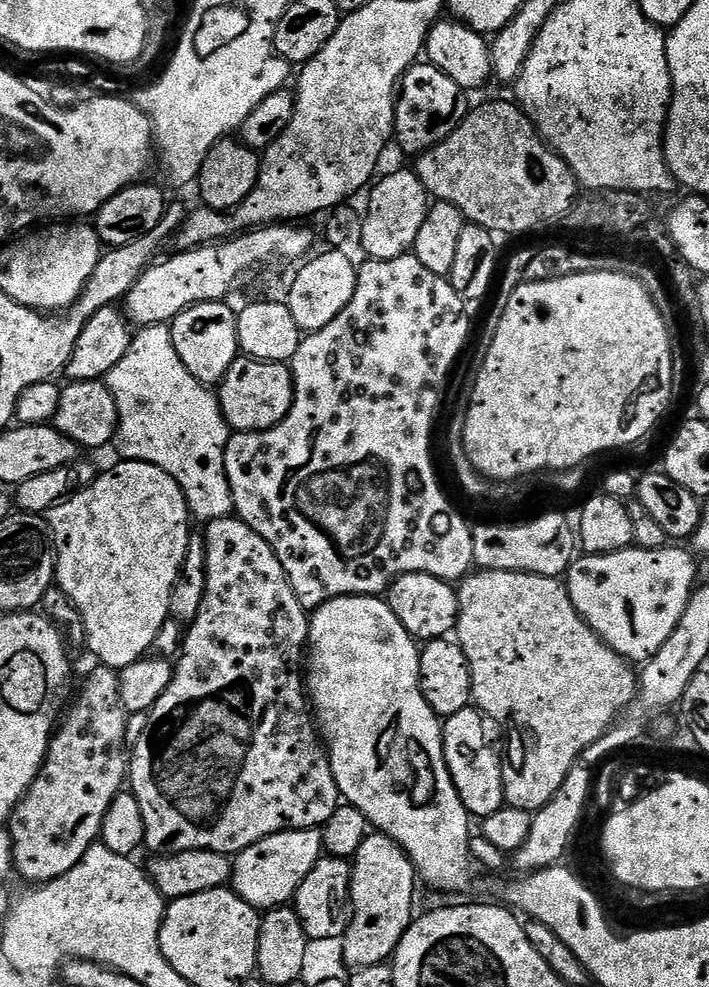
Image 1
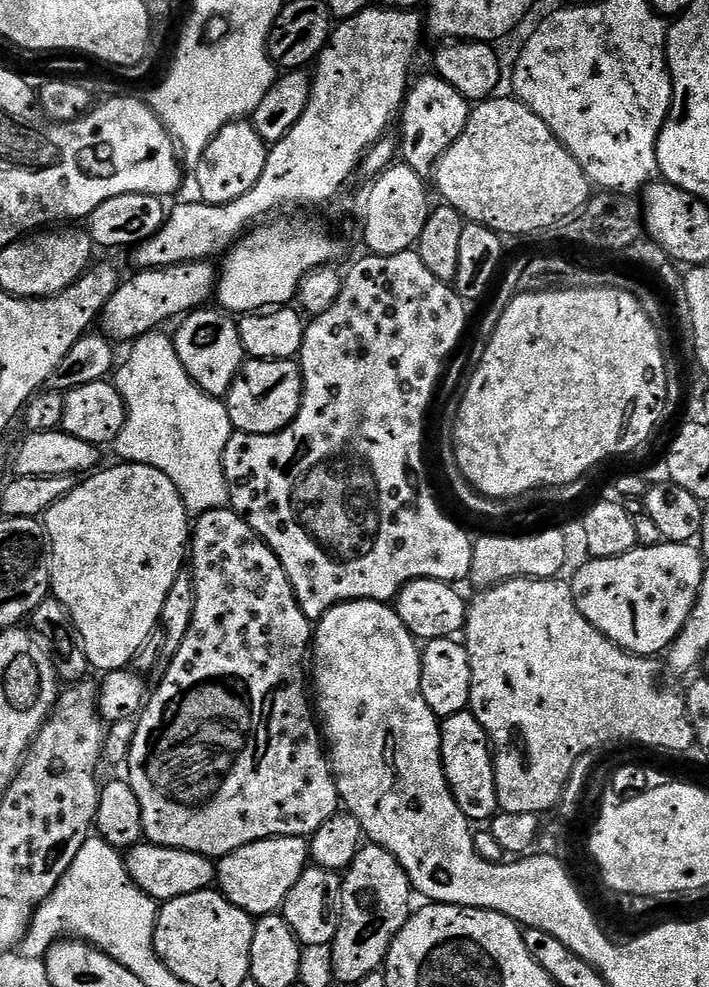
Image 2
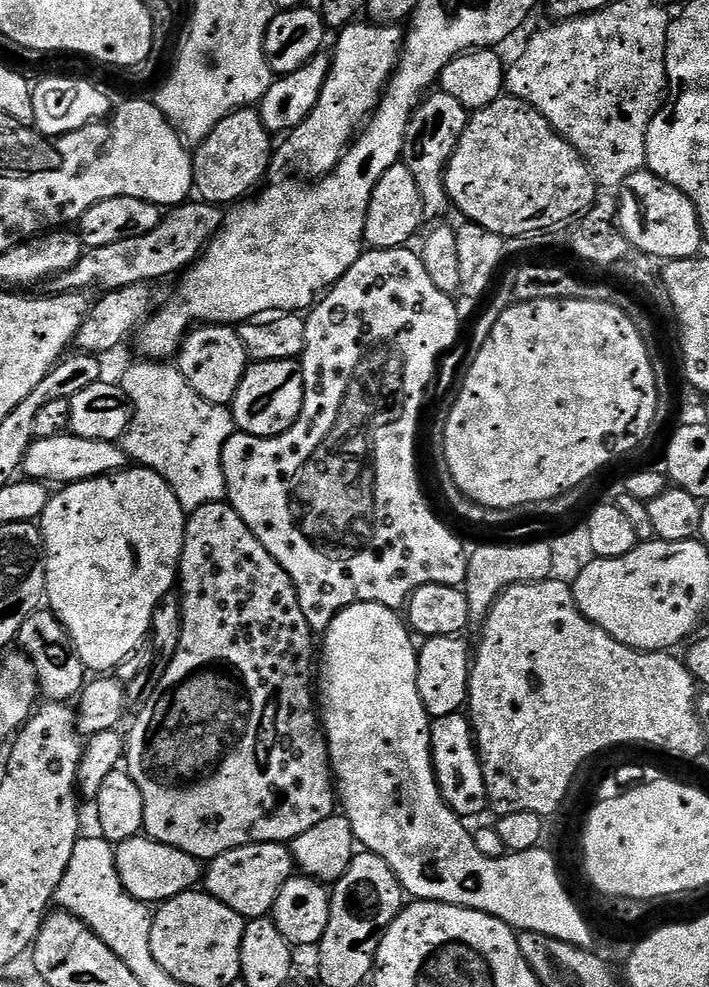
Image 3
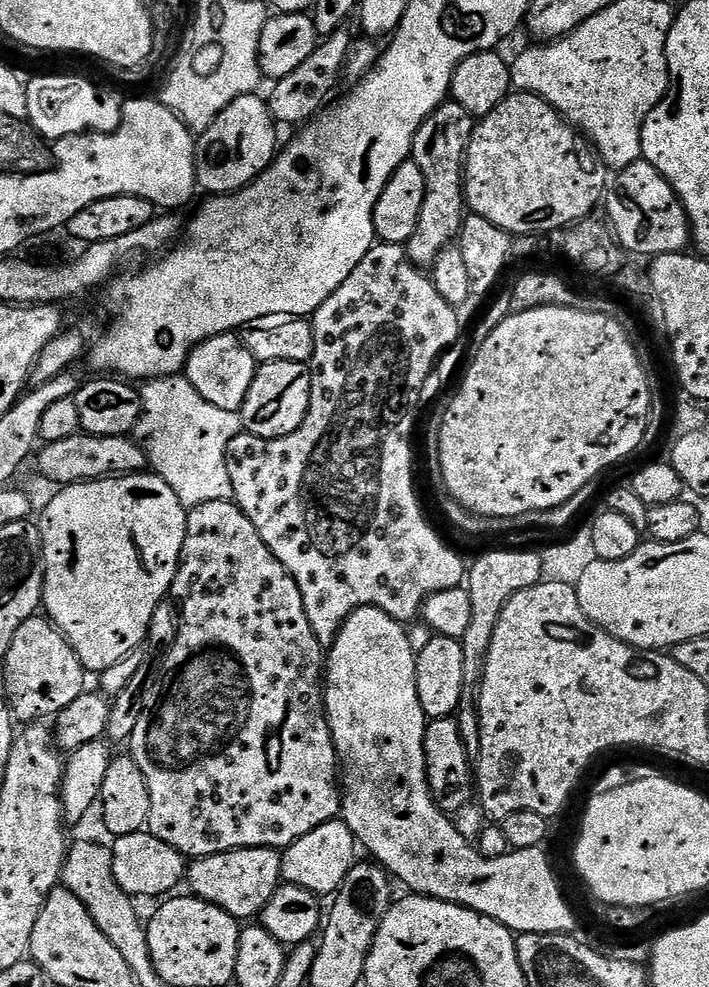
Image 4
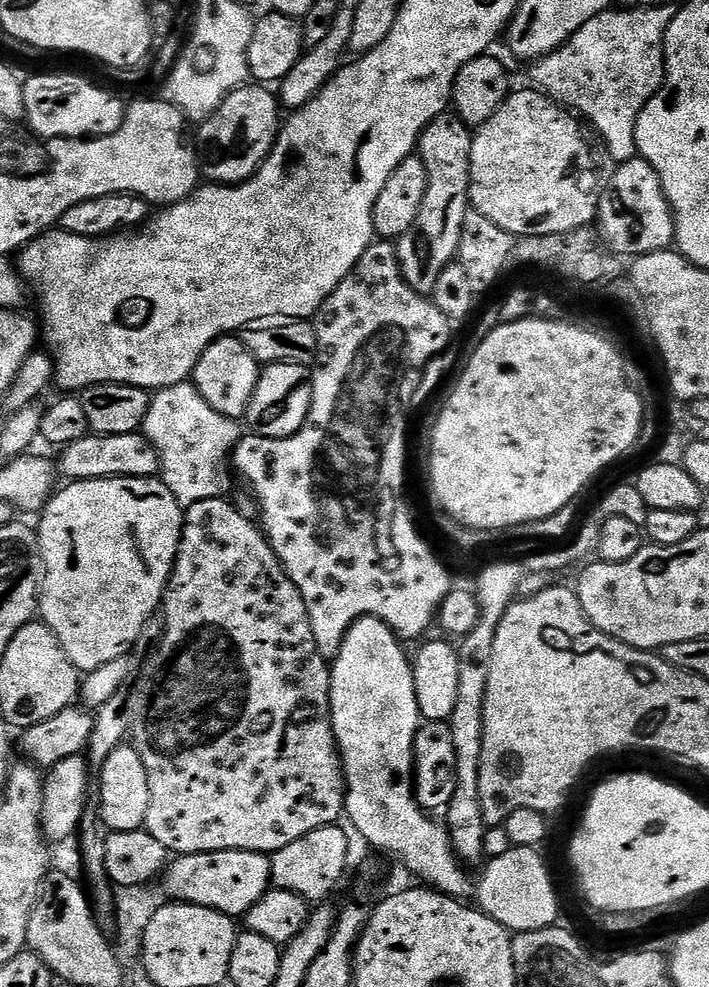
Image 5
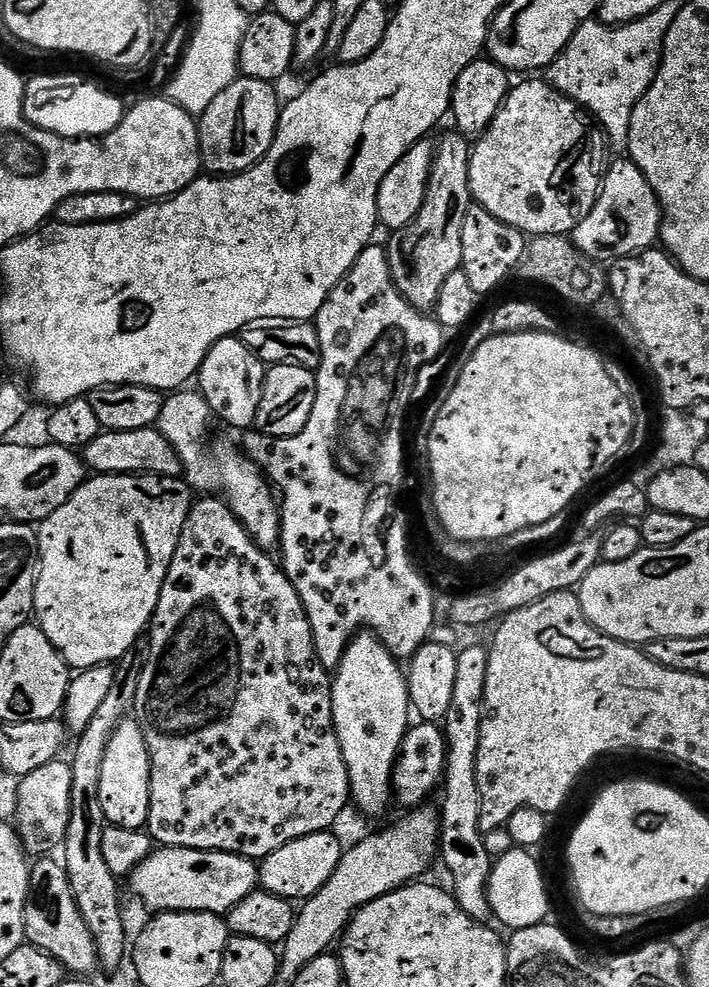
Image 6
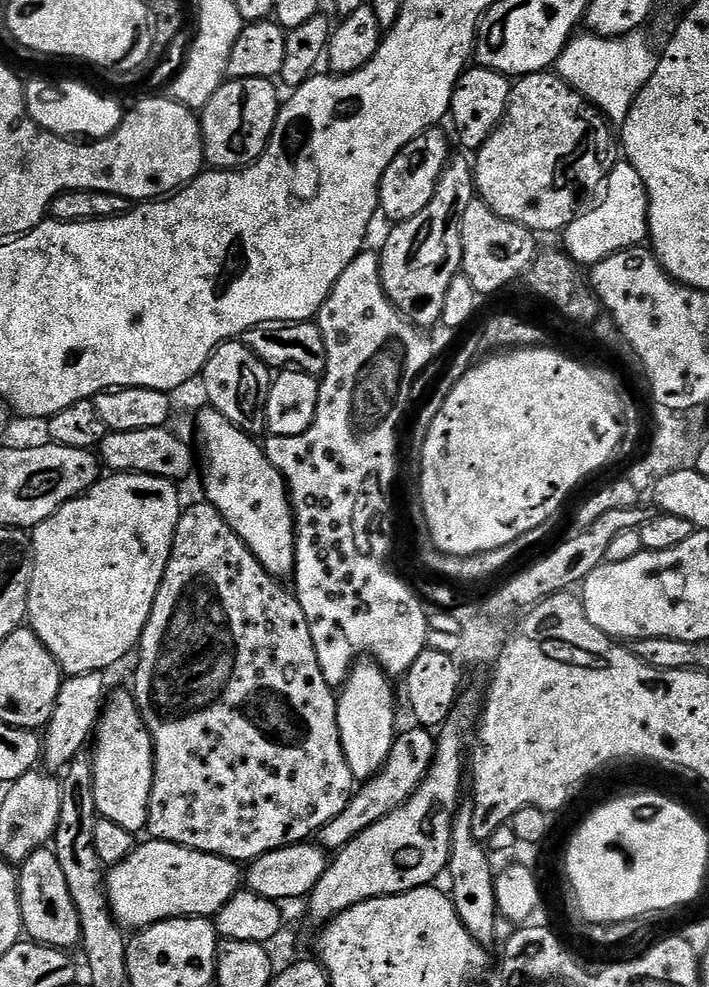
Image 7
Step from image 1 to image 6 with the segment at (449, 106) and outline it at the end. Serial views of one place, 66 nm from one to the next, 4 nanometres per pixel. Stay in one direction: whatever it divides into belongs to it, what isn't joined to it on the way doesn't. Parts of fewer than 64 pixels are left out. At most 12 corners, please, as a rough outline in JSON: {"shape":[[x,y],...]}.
{"shape":[[434,148],[422,210],[387,241],[406,302],[431,313],[462,268],[472,149]]}

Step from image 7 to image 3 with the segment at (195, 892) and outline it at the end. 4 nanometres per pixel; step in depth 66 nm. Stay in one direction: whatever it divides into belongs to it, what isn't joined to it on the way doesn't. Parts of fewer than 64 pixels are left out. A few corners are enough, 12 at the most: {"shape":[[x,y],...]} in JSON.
{"shape":[[247,844],[207,861],[208,895],[250,921],[293,874],[288,844]]}

